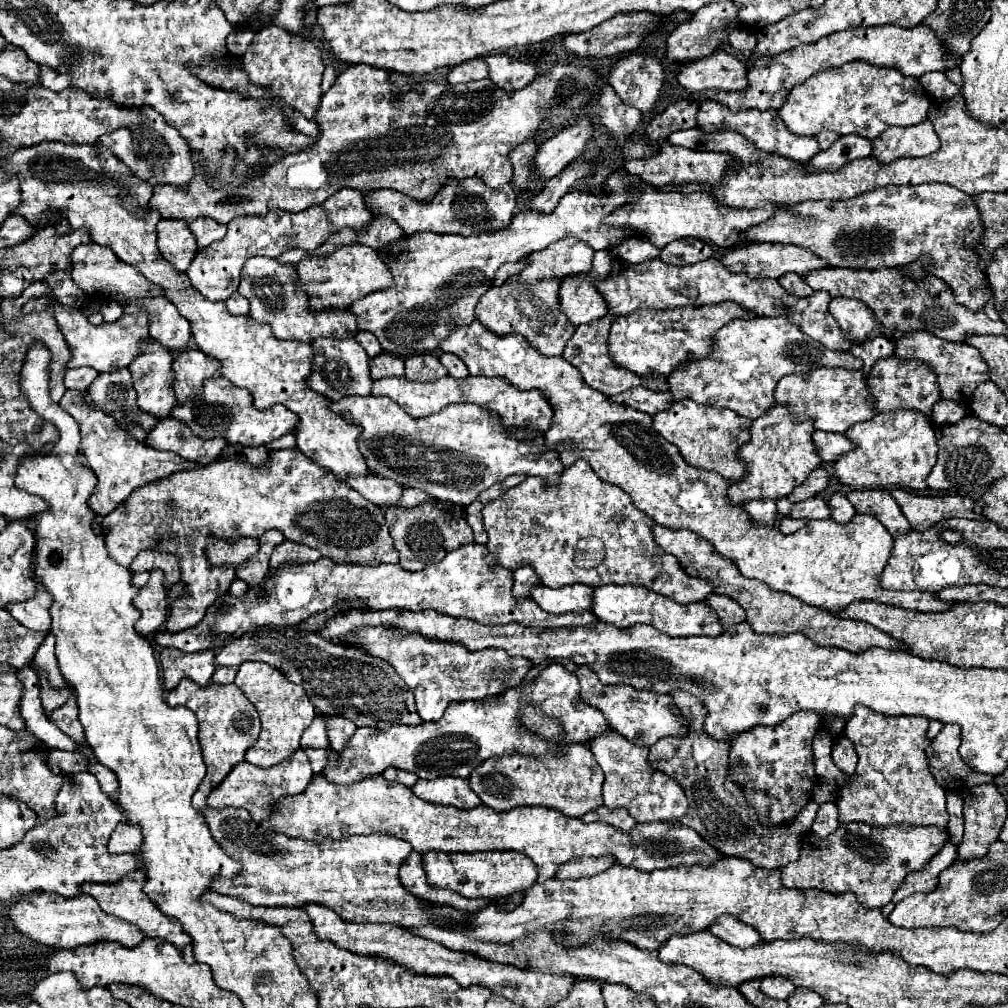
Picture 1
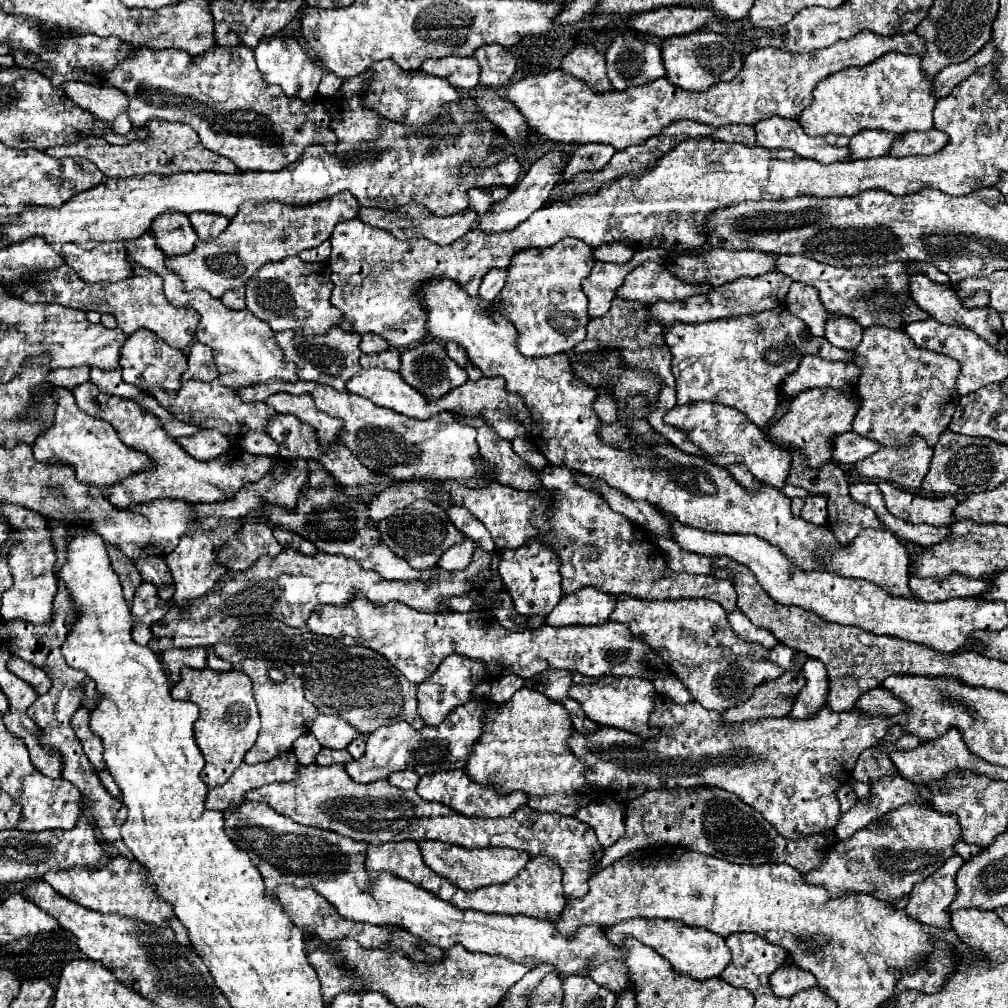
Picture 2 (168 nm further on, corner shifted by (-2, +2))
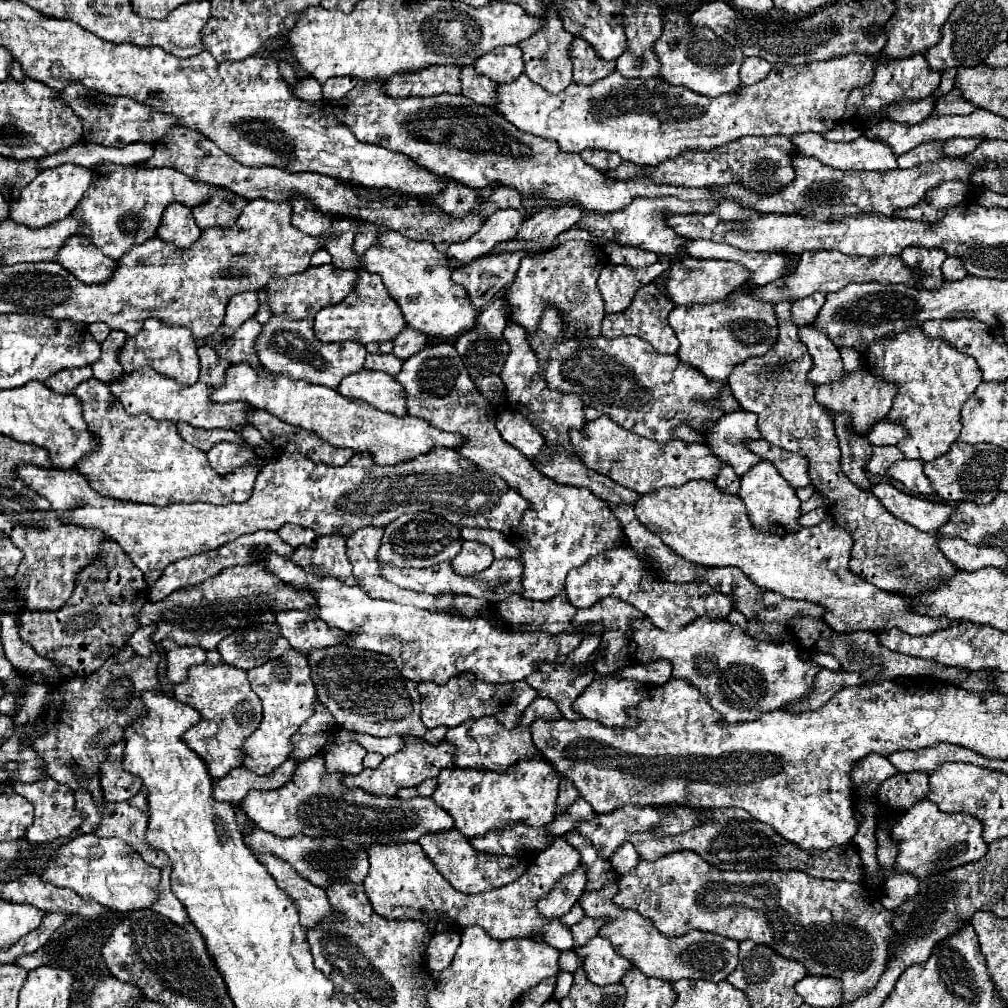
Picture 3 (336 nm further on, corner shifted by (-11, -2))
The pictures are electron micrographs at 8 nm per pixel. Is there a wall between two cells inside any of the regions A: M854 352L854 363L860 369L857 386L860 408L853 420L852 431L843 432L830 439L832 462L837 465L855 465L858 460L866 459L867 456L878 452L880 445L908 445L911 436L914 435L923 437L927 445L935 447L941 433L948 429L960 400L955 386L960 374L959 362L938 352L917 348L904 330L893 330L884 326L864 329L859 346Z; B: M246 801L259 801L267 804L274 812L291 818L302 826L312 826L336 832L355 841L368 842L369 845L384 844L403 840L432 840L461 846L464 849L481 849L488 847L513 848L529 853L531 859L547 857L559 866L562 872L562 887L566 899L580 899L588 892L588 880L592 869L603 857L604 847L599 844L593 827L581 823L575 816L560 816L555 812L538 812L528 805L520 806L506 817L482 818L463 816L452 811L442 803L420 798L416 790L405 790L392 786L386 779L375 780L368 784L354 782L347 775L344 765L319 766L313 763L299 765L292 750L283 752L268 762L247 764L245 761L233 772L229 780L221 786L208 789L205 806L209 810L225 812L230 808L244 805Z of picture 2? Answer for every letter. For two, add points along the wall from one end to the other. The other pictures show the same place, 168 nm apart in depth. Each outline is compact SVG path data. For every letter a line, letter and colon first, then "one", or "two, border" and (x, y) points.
A: two, border (851, 431), (873, 439), (880, 444)
B: two, border (301, 766), (294, 781), (272, 782), (254, 787), (245, 795), (246, 800)

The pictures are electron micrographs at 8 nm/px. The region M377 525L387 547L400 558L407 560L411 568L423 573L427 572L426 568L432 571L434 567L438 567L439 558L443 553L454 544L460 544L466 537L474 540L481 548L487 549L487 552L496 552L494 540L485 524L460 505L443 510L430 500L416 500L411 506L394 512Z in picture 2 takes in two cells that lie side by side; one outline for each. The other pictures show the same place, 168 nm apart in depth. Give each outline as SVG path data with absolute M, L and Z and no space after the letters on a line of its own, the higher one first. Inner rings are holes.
M416 500L411 506L394 512L377 523L383 542L387 544L394 554L404 558L411 568L421 570L423 573L438 567L439 558L448 548L466 539L463 533L452 524L447 511L430 500Z
M454 505L446 511L451 523L455 524L464 536L474 540L481 548L487 549L487 552L496 552L491 533L481 520L476 519L475 515L467 511L467 508Z

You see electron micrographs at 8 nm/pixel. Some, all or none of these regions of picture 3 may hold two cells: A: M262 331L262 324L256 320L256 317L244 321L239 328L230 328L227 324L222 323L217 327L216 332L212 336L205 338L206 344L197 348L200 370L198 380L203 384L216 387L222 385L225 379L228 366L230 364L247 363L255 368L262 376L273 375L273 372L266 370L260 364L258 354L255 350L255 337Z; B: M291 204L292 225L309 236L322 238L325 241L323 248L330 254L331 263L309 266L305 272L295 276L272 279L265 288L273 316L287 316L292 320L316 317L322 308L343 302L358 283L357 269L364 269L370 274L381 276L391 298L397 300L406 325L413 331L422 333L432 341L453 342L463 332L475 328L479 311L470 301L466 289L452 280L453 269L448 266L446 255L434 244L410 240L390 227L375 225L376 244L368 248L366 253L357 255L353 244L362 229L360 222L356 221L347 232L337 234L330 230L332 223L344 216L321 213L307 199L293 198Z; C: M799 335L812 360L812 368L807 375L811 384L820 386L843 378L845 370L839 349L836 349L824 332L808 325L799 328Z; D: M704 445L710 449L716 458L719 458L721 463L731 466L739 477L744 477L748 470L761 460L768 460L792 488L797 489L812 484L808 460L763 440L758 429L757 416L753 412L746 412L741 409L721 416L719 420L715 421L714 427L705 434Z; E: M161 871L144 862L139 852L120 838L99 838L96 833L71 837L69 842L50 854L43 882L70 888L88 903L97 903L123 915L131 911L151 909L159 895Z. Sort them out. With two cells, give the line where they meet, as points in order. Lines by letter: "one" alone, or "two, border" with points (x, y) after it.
A: two, border (206, 344), (210, 345), (229, 364)
B: two, border (331, 264), (337, 267), (356, 269)
C: one
D: two, border (761, 439), (752, 439), (747, 443), (747, 446), (761, 459)
E: one

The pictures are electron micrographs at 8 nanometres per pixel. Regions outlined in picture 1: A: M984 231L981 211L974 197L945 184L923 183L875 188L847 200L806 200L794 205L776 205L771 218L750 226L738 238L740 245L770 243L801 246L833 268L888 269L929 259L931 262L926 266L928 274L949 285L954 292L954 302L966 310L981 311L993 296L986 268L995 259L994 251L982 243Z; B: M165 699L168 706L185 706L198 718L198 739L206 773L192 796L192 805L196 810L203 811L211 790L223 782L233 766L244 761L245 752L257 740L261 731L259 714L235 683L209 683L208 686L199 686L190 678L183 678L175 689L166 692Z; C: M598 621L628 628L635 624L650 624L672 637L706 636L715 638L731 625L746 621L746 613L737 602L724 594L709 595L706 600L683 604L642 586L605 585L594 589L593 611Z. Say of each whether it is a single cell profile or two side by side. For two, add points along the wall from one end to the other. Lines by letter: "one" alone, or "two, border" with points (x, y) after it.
A: one
B: one
C: two, border (707, 600), (718, 615), (719, 621), (724, 628)

